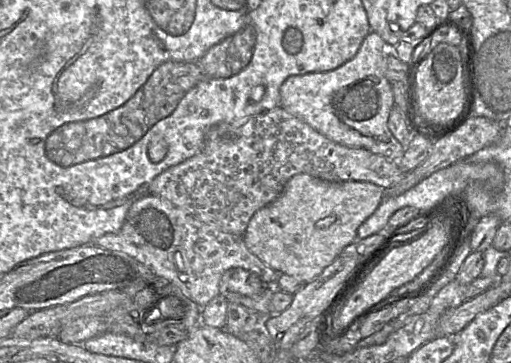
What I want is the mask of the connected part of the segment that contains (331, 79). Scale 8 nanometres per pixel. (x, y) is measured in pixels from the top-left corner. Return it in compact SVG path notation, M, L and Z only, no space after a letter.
M370 31L355 56L340 67L328 72L289 76L279 90L280 106L333 142L349 148L363 148L398 161L403 156L405 147L388 128L388 118L395 103L391 83L385 77L386 57L389 52L393 52L393 48L376 32Z

